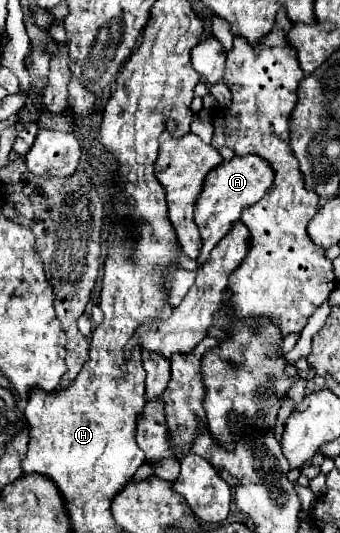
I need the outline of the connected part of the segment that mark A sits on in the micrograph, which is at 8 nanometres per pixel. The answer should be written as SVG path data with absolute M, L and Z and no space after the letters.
M258 154L234 156L232 160L222 162L214 170L208 172L204 190L202 190L202 194L198 198L198 206L196 206L196 224L198 224L200 236L202 236L202 250L196 260L198 264L208 260L210 250L216 246L216 242L220 242L222 236L228 234L232 222L236 222L240 218L242 210L246 210L248 206L258 202L258 198L262 198L262 194L266 194L272 184L274 184L274 168L270 166L270 162L266 162Z

